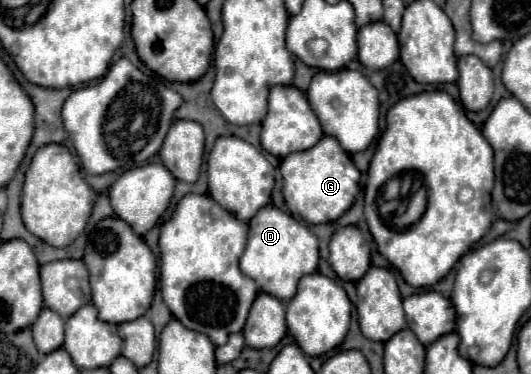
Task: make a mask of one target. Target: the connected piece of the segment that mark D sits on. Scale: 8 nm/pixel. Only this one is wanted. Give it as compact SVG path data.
M268 204L256 212L248 222L248 244L240 258L240 268L250 276L262 292L272 294L280 300L290 300L294 296L298 280L304 274L316 272L318 268L318 238L306 228L306 224L294 220L288 212Z

